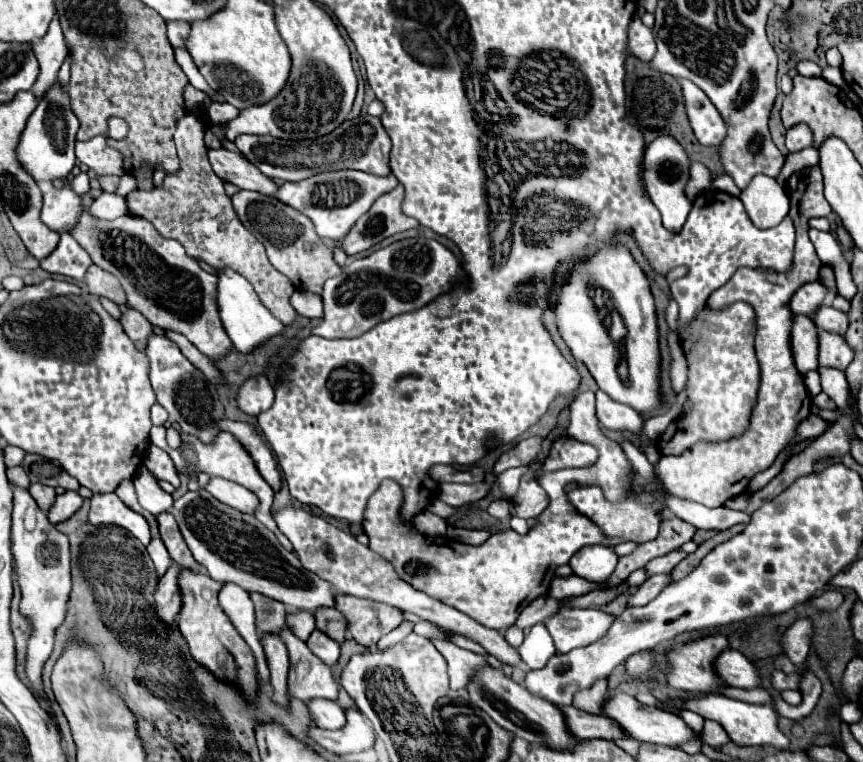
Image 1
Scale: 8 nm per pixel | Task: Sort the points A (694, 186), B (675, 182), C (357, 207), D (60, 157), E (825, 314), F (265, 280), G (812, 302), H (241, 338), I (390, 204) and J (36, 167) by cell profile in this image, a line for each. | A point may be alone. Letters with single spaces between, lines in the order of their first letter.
A
B
C
D J
E
F
G
H
I

